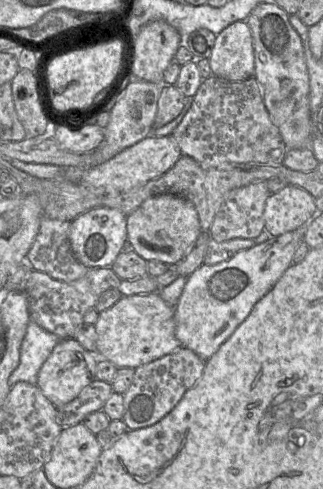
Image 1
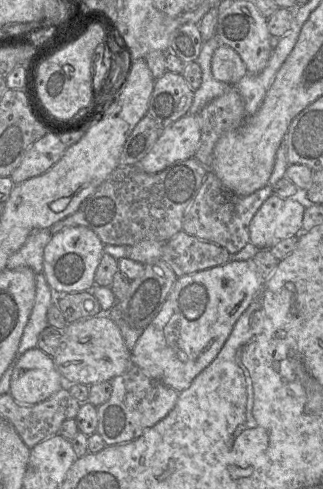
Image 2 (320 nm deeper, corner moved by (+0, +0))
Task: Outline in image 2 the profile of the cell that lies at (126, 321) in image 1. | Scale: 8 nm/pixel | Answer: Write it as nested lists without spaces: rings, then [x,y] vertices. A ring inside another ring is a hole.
[[[96,315],[79,319],[68,323],[62,330],[61,344],[53,360],[67,385],[111,381],[134,365],[119,326],[108,317]]]

